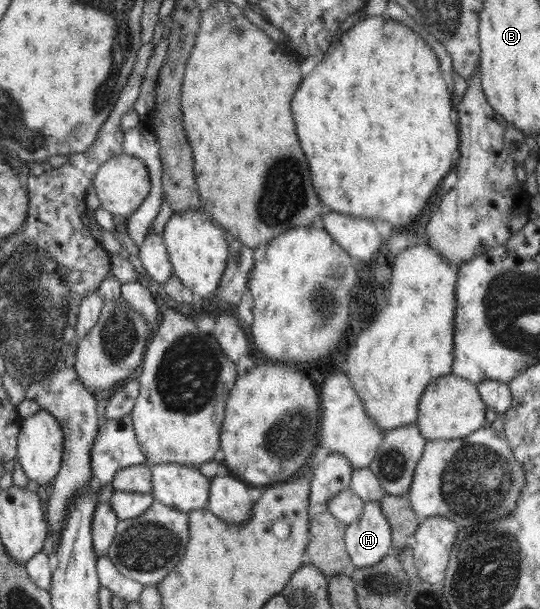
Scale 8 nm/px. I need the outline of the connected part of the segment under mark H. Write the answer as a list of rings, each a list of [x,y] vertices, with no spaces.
[[[379,501],[364,502],[359,520],[346,526],[344,541],[353,569],[373,566],[388,554],[393,538]]]

